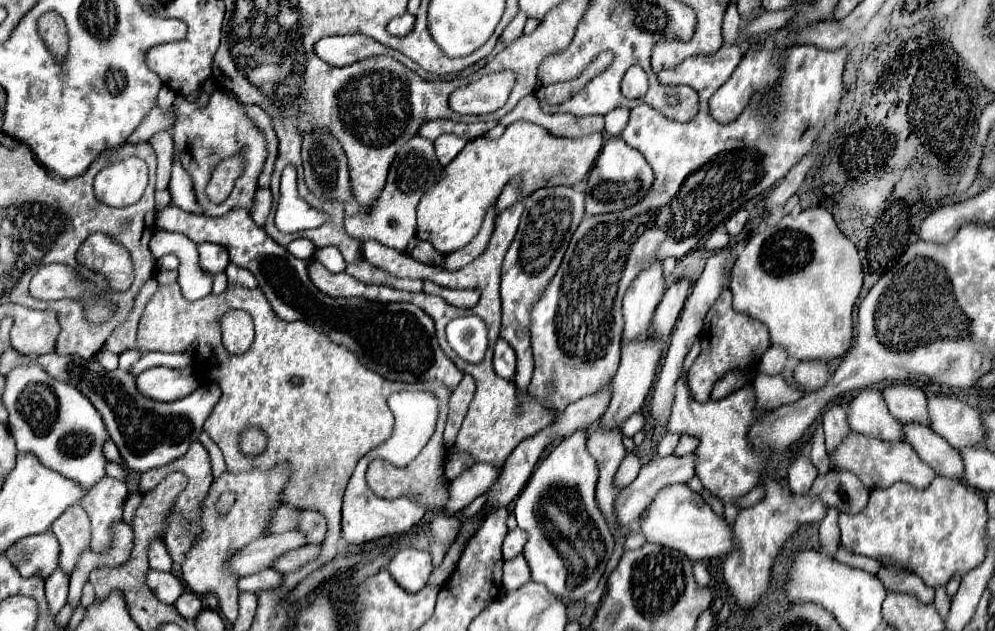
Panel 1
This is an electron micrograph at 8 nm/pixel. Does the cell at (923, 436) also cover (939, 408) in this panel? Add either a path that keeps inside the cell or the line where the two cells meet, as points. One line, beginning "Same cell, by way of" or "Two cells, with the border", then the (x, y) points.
Two cells, with the border (928, 424), (937, 435), (943, 437), (949, 445), (959, 450)

